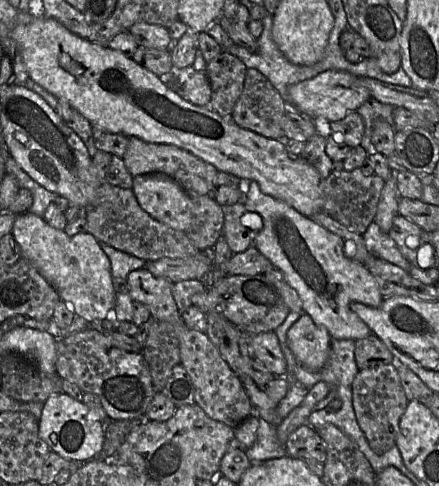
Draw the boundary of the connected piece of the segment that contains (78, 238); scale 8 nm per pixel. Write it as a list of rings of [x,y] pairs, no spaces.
[[[31,212],[16,215],[11,234],[29,263],[55,288],[61,301],[89,323],[102,323],[111,317],[116,301],[116,285],[108,257],[90,233],[69,236]]]

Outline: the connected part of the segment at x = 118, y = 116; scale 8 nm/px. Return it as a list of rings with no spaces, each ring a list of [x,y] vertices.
[[[41,13],[22,16],[12,31],[12,37],[20,48],[29,77],[57,99],[66,100],[93,127],[150,143],[174,145],[212,164],[218,171],[233,174],[241,180],[256,181],[264,193],[284,201],[304,216],[311,217],[322,211],[324,179],[301,156],[291,155],[286,149],[285,140],[267,138],[237,125],[231,117],[223,117],[209,106],[197,106],[185,100],[177,90],[136,63],[132,57],[83,39]]]

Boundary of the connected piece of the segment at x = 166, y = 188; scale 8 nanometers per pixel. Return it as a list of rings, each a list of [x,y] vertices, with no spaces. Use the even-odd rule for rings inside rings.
[[[165,174],[133,177],[132,190],[141,208],[155,220],[185,231],[192,220],[192,197],[173,178]]]

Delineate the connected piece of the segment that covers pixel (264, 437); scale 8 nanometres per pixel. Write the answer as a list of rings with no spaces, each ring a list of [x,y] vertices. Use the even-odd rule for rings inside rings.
[[[260,419],[255,443],[244,449],[250,461],[265,461],[287,455],[285,445],[277,438],[276,426]]]

